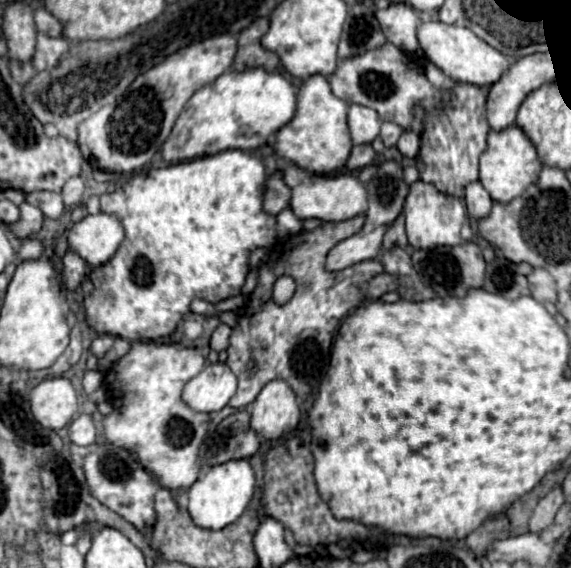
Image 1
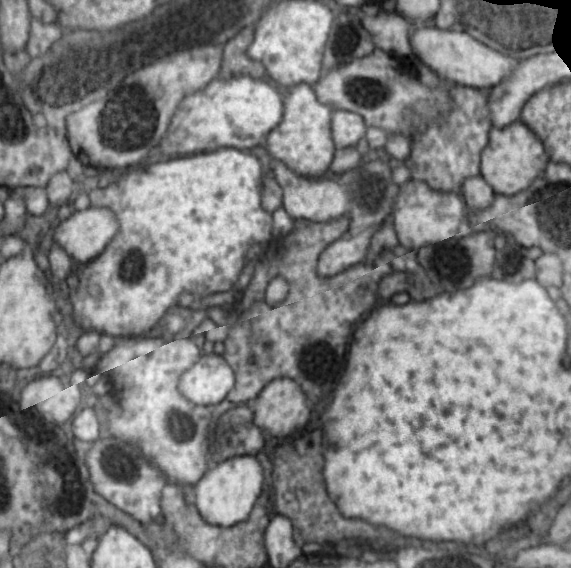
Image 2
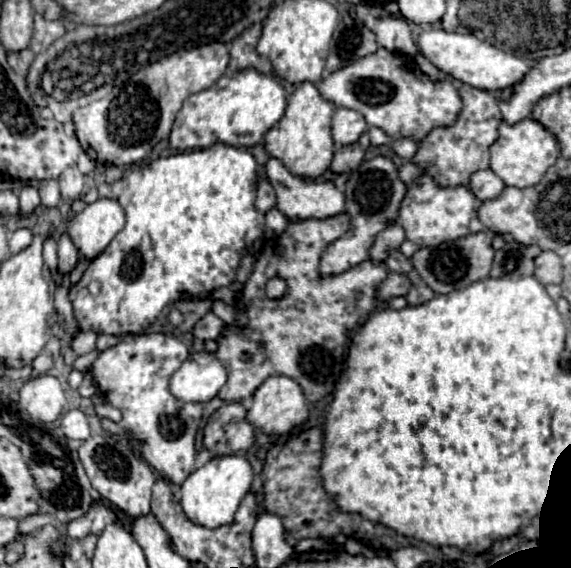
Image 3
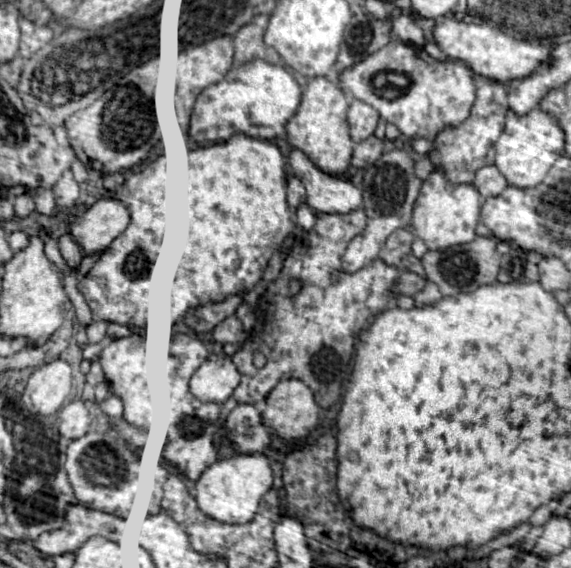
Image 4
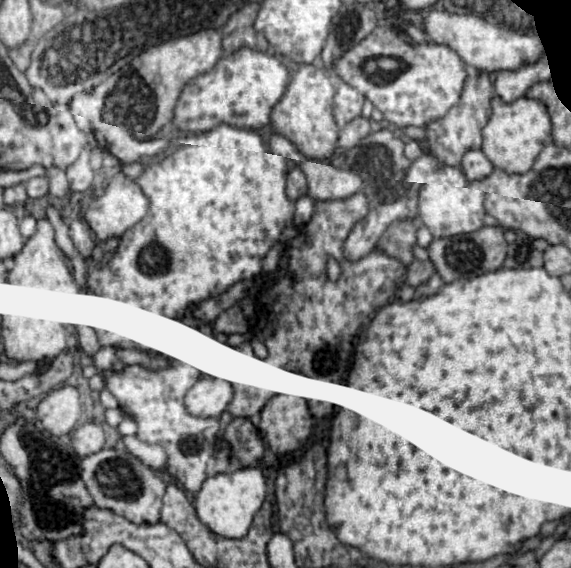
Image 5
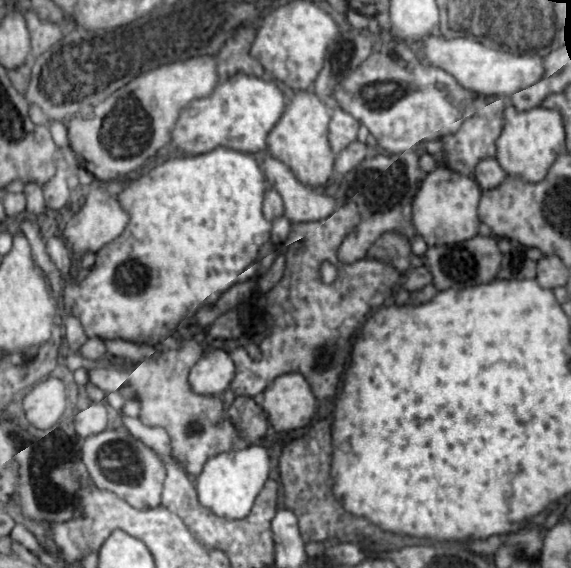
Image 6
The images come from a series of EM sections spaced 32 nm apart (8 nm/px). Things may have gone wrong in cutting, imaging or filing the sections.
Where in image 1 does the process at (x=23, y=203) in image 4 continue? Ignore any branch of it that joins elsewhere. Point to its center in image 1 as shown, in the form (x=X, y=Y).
(x=31, y=219)

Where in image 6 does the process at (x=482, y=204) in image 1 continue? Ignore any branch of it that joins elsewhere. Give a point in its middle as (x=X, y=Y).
(x=490, y=174)

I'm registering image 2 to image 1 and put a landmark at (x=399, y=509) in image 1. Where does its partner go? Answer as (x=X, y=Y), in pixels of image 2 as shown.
(x=410, y=511)

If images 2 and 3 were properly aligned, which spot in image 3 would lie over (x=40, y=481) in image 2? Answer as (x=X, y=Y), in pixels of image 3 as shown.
(x=40, y=475)

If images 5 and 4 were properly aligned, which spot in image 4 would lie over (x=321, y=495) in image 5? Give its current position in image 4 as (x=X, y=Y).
(x=335, y=479)

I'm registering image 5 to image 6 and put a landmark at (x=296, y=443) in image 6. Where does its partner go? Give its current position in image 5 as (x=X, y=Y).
(x=292, y=466)

